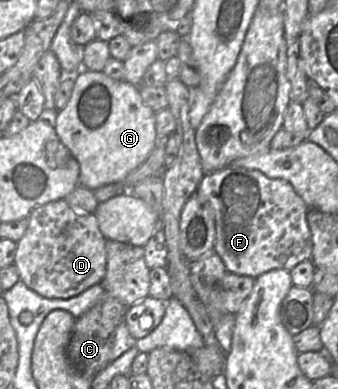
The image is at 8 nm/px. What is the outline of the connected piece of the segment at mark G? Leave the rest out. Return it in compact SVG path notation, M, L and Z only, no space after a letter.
M81 69L77 74L75 74L75 85L72 90L71 97L66 106L57 112L54 118L54 128L60 140L70 149L80 165L79 184L90 190L95 190L107 184L122 183L130 172L137 169L146 160L157 144L155 115L156 113L150 107L144 104L139 87L134 86L124 80L112 79L105 75L102 71L99 72Z

